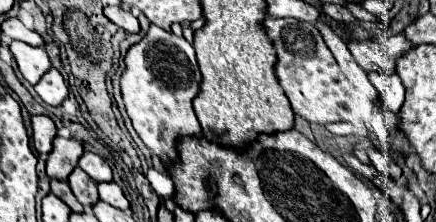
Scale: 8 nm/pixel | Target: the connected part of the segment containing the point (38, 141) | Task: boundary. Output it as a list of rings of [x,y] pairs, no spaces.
[[[37,115],[31,117],[31,127],[33,127],[33,145],[41,155],[47,155],[51,151],[51,143],[55,139],[55,123],[47,115]]]

